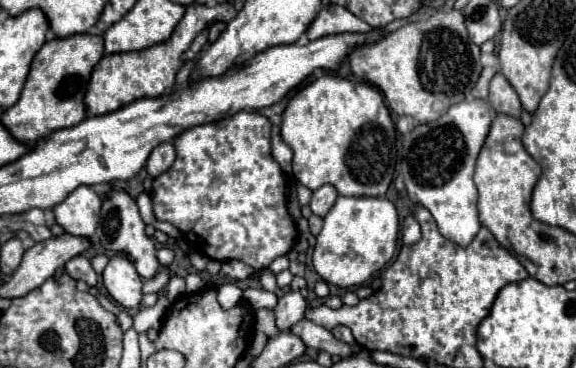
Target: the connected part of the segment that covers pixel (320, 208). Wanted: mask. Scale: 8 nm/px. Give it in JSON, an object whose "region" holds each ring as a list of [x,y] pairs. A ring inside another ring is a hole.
{"region":[[[323,185],[323,187],[319,187],[317,191],[313,191],[313,199],[311,199],[309,207],[311,207],[311,211],[313,211],[315,215],[325,217],[325,215],[329,213],[329,209],[333,207],[335,199],[337,199],[335,187],[333,187],[333,185]]]}

